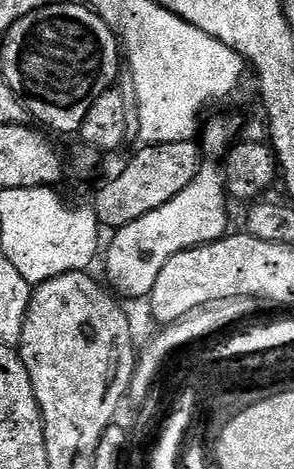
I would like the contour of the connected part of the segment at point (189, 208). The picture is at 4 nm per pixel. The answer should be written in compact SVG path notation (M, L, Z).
M207 160L202 162L198 175L193 177L193 181L177 197L152 213L118 228L112 234L114 237L103 255L108 286L122 298L148 298L158 274L171 257L189 248L222 239L228 234L230 227L227 203L229 204L229 196L220 164Z

